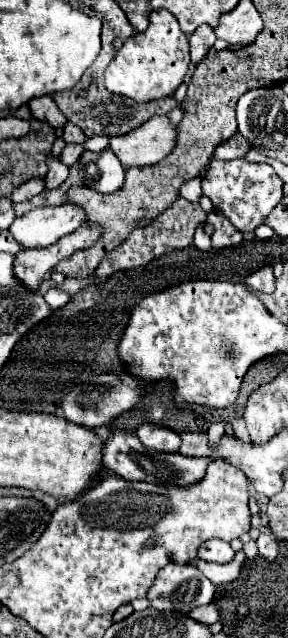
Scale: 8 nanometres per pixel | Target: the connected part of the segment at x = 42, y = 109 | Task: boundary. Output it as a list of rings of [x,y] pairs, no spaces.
[[[48,95],[48,97],[36,97],[28,103],[30,111],[32,111],[32,117],[38,119],[38,121],[46,121],[50,123],[54,129],[58,127],[64,127],[66,125],[66,117],[60,113],[60,109],[56,107],[54,99]]]

